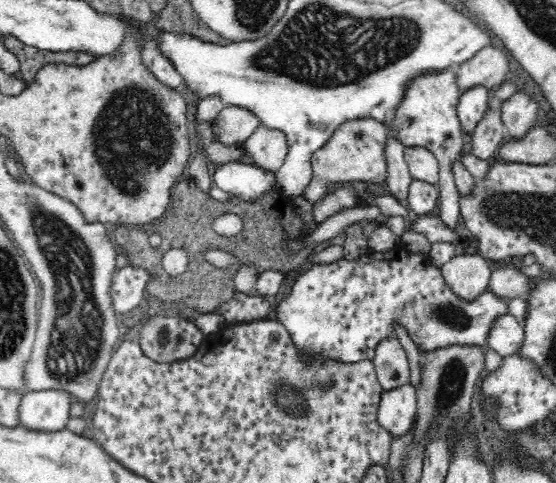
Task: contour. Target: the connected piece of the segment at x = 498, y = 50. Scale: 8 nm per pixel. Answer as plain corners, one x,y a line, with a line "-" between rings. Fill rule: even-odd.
502,44
480,49
472,60
458,68
460,88
464,91
475,83
482,83
488,87
503,83
511,65
509,52

